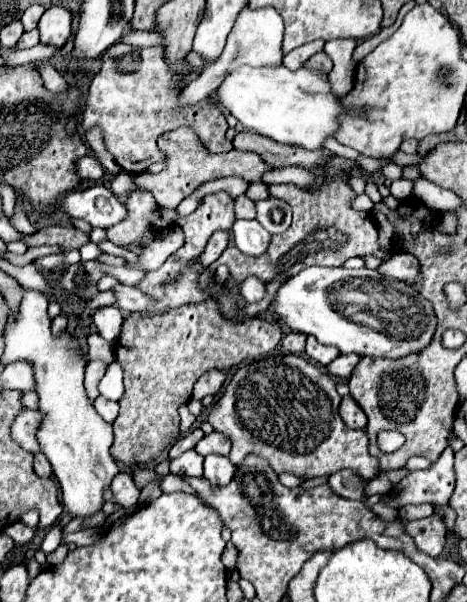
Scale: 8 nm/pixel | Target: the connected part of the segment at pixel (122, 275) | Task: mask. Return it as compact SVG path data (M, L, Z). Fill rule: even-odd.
M106 265L106 273L108 275L112 275L112 277L116 277L120 283L124 283L124 285L138 285L140 283L140 279L142 279L142 271L140 269L124 269L124 267L108 267Z

